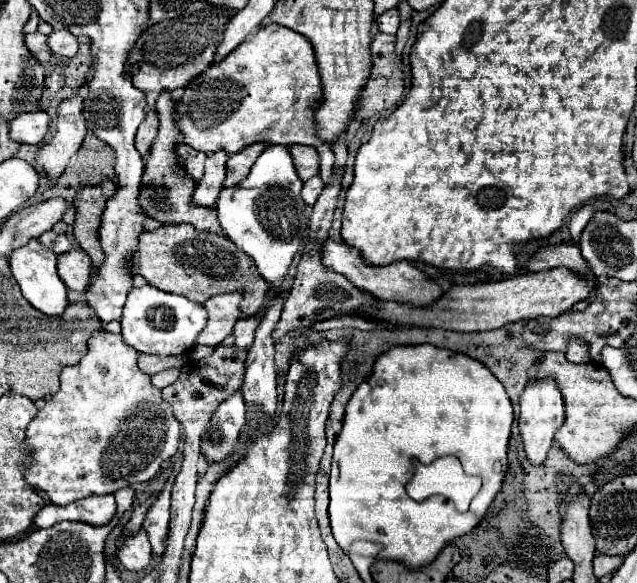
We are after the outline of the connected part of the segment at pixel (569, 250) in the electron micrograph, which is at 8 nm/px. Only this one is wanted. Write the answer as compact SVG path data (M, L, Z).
M557 244L557 246L545 246L541 250L537 250L529 262L527 268L531 272L541 272L547 268L555 268L555 266L567 266L579 274L583 274L587 280L595 282L595 276L591 274L591 270L587 268L585 258L581 256L581 250L575 244Z

